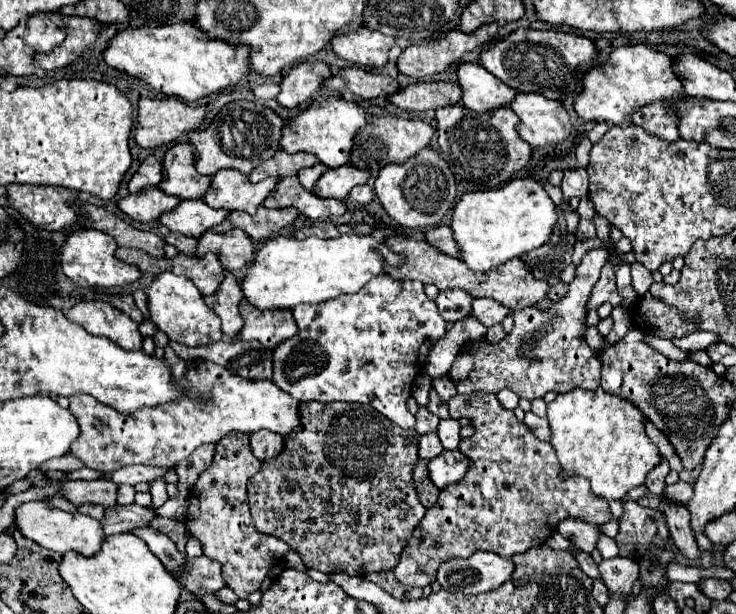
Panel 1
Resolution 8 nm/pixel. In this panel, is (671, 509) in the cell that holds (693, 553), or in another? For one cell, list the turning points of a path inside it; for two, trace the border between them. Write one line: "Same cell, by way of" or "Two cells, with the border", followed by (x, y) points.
Same cell, by way of (687, 533)

